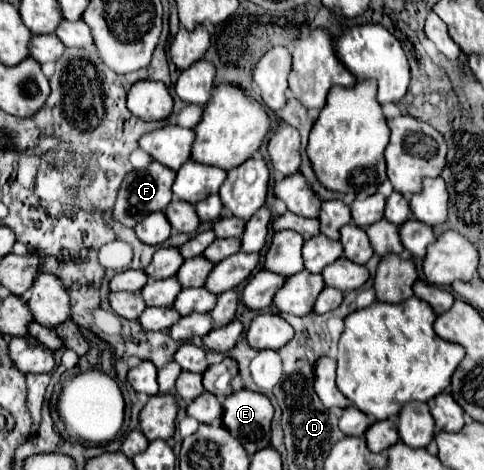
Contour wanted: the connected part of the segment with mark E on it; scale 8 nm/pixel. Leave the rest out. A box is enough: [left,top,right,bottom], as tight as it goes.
[224,390,274,454]

